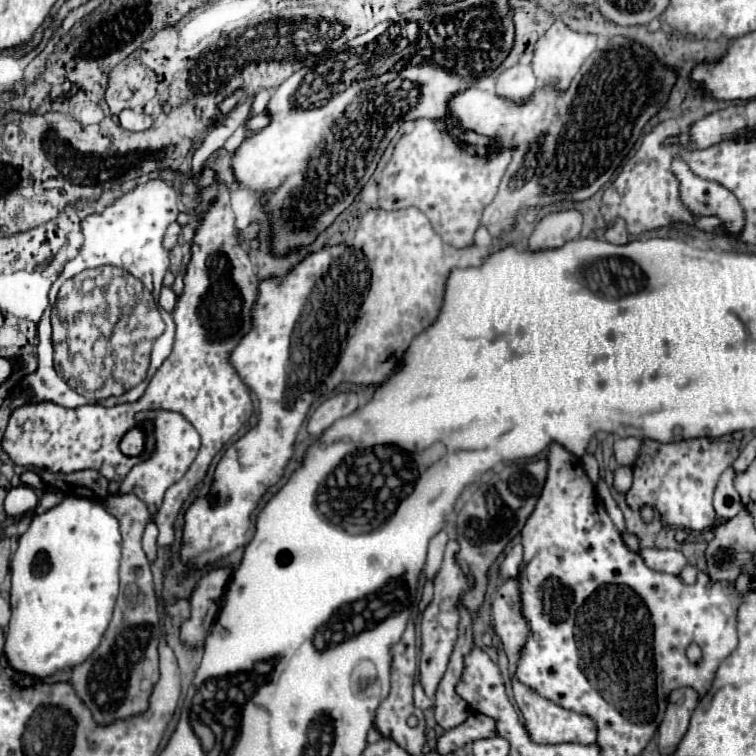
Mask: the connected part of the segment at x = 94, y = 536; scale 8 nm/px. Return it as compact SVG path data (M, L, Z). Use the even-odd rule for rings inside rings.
M67 496L63 498L61 504L53 506L51 510L35 516L27 528L27 532L19 538L19 548L11 558L11 622L9 622L9 632L7 632L7 640L5 640L5 656L9 660L9 664L23 674L31 674L37 678L45 678L49 674L55 674L59 670L63 670L65 666L75 666L81 664L83 660L87 660L93 650L99 646L111 614L113 614L113 606L115 606L115 598L117 598L117 590L119 590L119 560L121 560L121 534L119 534L119 522L113 514L109 514L103 504L95 502L95 500L87 500L87 498L73 498Z

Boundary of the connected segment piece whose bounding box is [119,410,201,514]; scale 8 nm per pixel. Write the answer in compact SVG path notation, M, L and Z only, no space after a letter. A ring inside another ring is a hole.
M167 410L139 412L139 416L135 416L135 420L137 422L145 422L145 420L153 422L156 451L149 460L143 460L131 468L127 478L121 482L119 492L121 494L127 494L127 492L137 494L145 502L149 512L155 514L163 502L166 490L185 475L191 462L195 460L201 440L199 440L199 434L195 432L195 428L191 426L191 422L187 422L183 416L179 416L179 412L167 412Z

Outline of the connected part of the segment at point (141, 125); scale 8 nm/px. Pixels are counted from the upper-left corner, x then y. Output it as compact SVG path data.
M129 108L119 114L119 120L121 120L121 126L125 130L131 130L131 132L141 132L141 130L147 130L151 126L149 114L135 112L135 110L129 110Z

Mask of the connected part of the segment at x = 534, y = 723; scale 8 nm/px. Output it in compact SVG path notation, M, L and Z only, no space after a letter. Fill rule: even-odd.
M513 676L513 694L517 700L517 706L525 718L525 728L533 742L537 744L561 744L561 742L577 742L577 744L593 744L597 740L597 730L593 730L593 720L585 714L577 714L573 710L565 710L551 700L539 696L533 688L521 684Z

